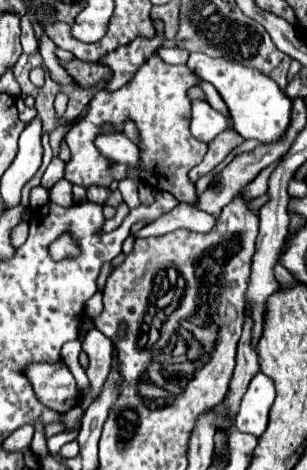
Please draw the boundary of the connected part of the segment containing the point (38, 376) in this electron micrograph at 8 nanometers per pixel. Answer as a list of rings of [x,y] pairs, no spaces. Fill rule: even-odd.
[[[64,361],[30,365],[26,375],[34,387],[36,397],[46,407],[58,413],[68,413],[72,407],[78,405],[80,391]]]

